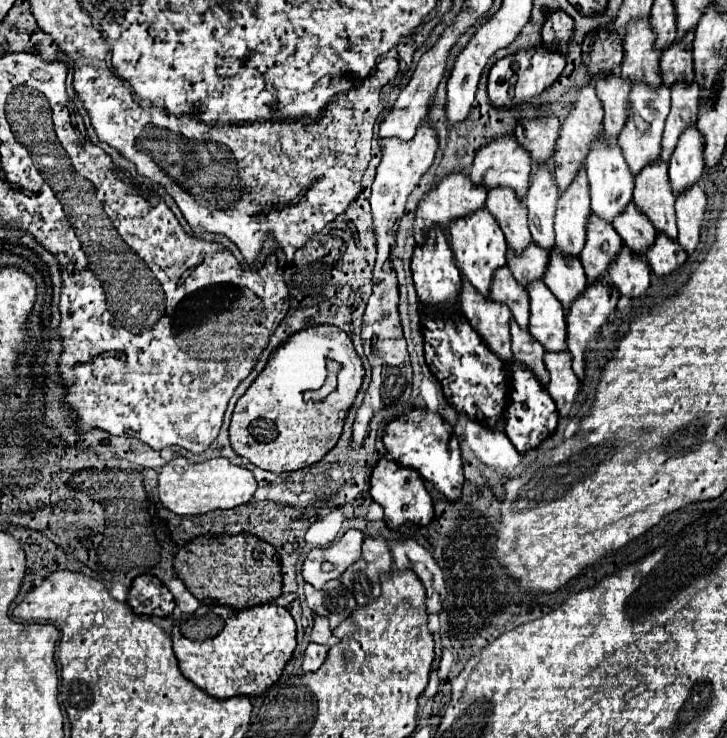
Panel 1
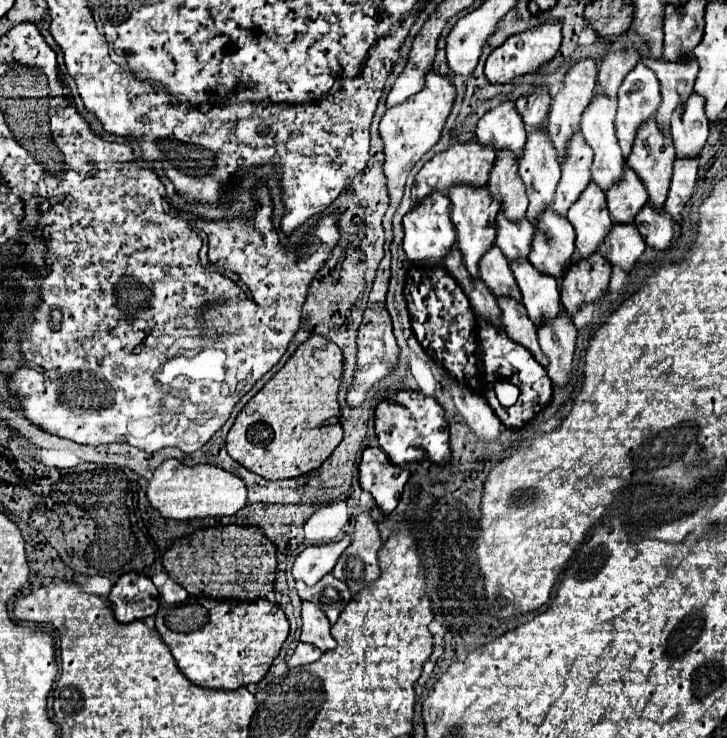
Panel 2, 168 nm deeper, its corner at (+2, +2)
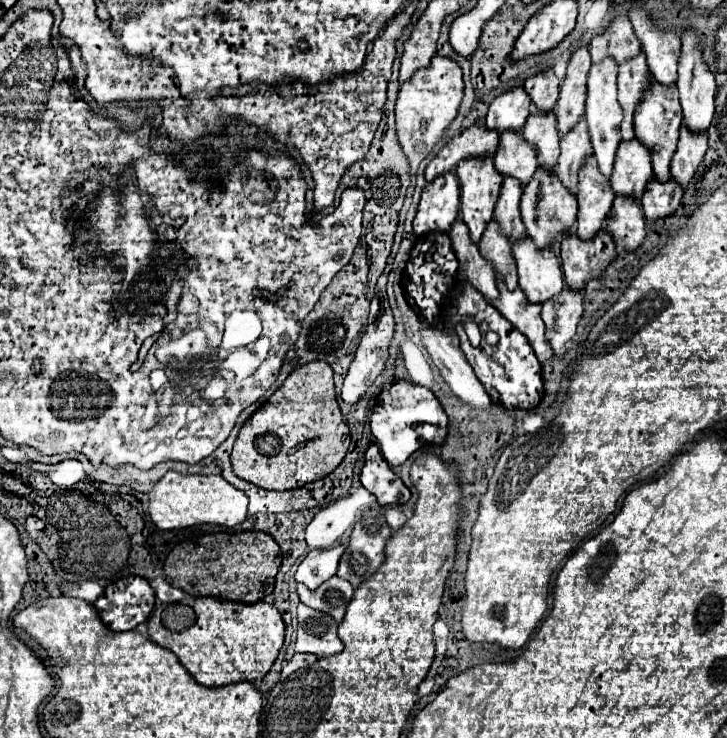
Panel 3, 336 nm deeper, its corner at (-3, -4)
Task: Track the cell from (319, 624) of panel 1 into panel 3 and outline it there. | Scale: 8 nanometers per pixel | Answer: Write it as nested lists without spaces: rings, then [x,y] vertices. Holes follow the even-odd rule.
[[[298,605],[298,629],[296,629],[296,653],[314,653],[318,657],[336,655],[342,651],[342,641],[336,633],[338,623],[316,609]]]

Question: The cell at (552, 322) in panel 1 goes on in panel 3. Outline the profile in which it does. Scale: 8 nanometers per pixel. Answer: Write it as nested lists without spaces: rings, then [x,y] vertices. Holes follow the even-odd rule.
[[[524,237],[512,245],[512,253],[518,265],[520,287],[532,303],[542,303],[562,291],[564,275],[560,257],[552,247],[538,249],[530,237]]]

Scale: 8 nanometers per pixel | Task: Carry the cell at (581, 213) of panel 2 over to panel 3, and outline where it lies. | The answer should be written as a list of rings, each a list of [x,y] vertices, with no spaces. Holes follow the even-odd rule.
[[[588,155],[578,171],[578,237],[592,239],[606,221],[614,201],[610,181],[598,171],[594,155]]]

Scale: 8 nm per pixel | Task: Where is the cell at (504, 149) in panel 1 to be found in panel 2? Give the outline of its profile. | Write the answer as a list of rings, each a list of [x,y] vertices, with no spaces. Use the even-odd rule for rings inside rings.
[[[503,103],[481,117],[477,123],[477,143],[493,147],[495,151],[509,149],[517,159],[521,159],[527,143],[527,131],[513,103]]]

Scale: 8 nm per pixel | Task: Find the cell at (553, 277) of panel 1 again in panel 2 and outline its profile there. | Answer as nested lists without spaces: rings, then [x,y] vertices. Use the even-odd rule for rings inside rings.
[[[551,209],[545,217],[537,221],[533,237],[533,255],[529,255],[531,265],[555,279],[561,279],[569,269],[575,253],[575,233],[567,217],[557,217]]]

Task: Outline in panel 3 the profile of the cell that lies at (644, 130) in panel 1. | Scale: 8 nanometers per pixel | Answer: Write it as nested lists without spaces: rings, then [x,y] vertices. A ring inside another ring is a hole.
[[[640,51],[636,57],[620,63],[618,67],[618,101],[624,109],[624,121],[620,125],[622,139],[634,139],[632,117],[646,89],[648,89],[648,65],[644,51]]]

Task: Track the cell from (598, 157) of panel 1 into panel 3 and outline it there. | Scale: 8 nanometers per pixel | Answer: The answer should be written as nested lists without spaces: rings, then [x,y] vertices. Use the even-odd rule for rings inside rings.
[[[612,57],[602,59],[600,63],[594,63],[588,73],[588,97],[586,97],[586,121],[590,127],[590,137],[592,137],[592,149],[594,157],[598,159],[600,171],[610,177],[614,155],[618,149],[618,143],[622,141],[620,137],[620,123],[622,123],[622,107],[616,99],[618,87],[616,87],[616,75],[618,75],[618,65]]]

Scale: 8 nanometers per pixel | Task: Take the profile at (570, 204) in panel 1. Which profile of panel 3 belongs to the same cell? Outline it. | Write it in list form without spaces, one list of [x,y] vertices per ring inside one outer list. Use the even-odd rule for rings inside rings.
[[[580,119],[572,131],[560,137],[560,159],[556,167],[558,177],[572,193],[578,191],[578,169],[588,155],[592,155],[588,125],[586,119]]]

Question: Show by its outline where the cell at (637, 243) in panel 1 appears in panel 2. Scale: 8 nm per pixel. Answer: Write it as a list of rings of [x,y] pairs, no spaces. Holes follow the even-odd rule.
[[[627,167],[625,169],[625,183],[617,185],[617,189],[609,189],[607,203],[609,203],[609,213],[615,223],[635,223],[637,213],[645,207],[645,187],[641,181],[637,181],[637,175]]]

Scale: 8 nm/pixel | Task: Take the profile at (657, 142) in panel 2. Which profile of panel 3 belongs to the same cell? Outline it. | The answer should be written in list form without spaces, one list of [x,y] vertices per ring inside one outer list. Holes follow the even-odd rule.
[[[650,75],[650,89],[642,95],[642,103],[638,103],[634,113],[634,131],[636,137],[650,149],[652,153],[652,167],[654,175],[662,181],[670,179],[670,159],[676,151],[678,143],[678,127],[682,121],[682,107],[678,101],[678,87],[676,85],[662,85]]]

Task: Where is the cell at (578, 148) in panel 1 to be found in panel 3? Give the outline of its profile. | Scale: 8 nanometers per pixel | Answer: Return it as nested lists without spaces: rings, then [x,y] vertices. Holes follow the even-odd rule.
[[[582,45],[576,49],[568,61],[566,79],[562,81],[560,97],[556,103],[556,119],[558,119],[558,131],[564,135],[578,123],[578,119],[584,117],[584,101],[586,101],[586,77],[590,71],[590,53],[588,47]]]

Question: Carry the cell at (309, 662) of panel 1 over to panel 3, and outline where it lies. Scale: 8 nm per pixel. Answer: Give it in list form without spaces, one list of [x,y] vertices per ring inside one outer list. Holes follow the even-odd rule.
[[[294,653],[292,655],[292,659],[282,667],[282,679],[286,679],[290,673],[294,673],[296,669],[300,669],[300,667],[308,667],[308,665],[312,665],[314,661],[316,661],[318,657],[316,655],[306,655],[306,653]]]

